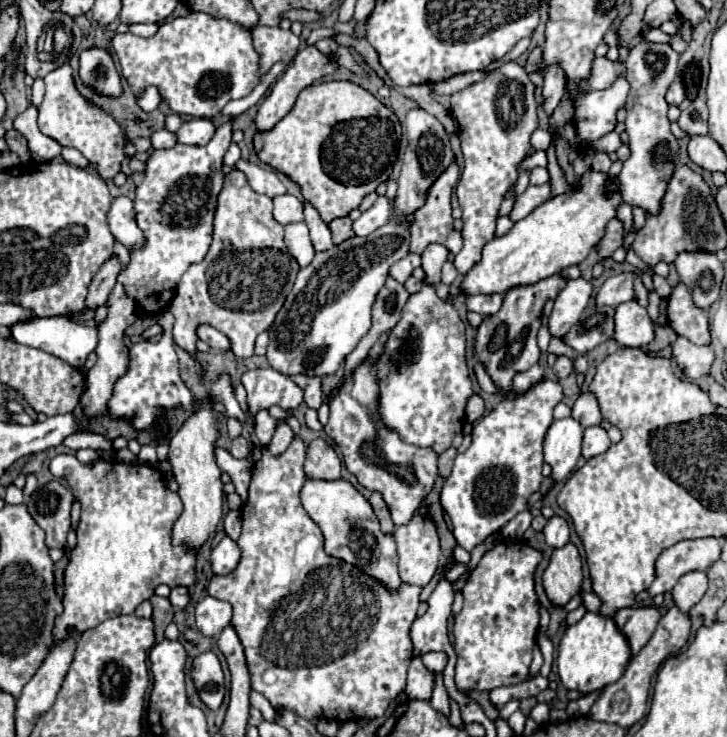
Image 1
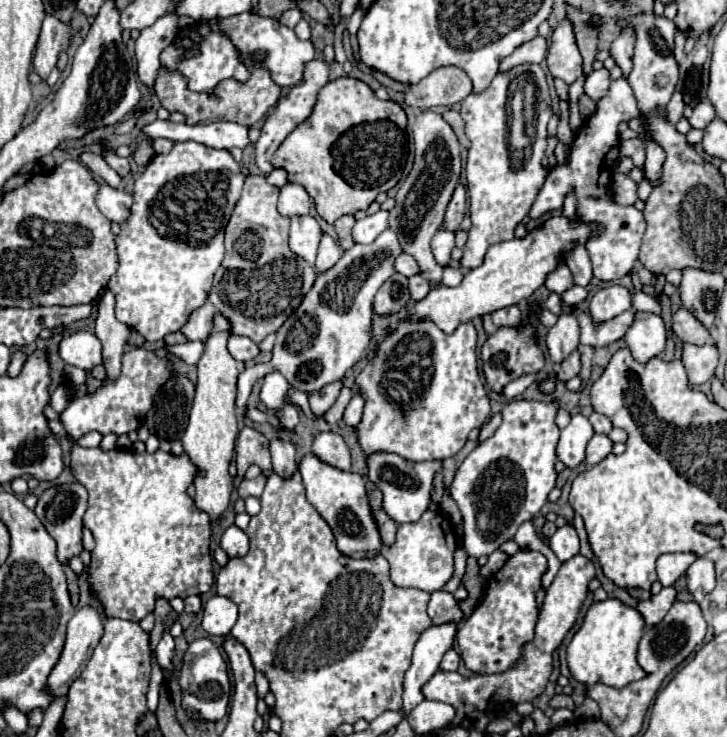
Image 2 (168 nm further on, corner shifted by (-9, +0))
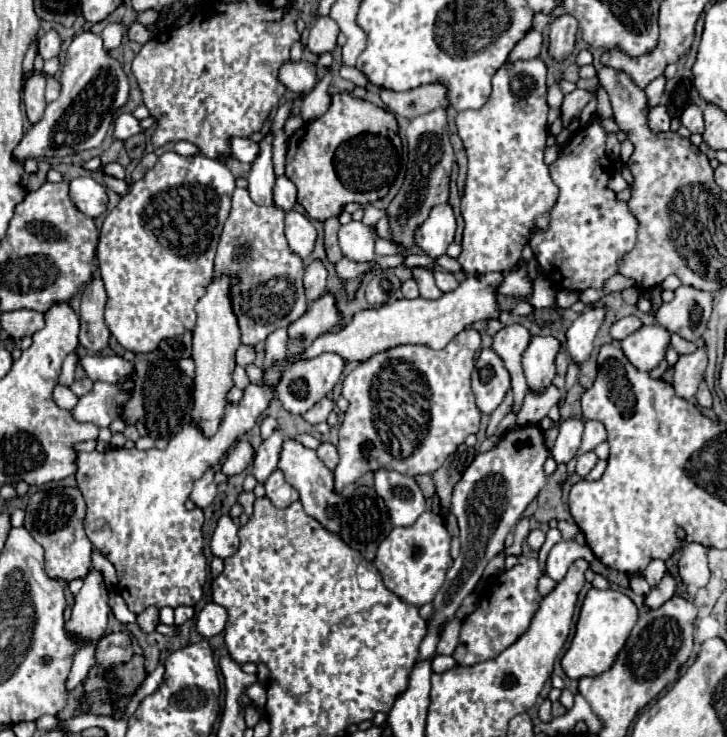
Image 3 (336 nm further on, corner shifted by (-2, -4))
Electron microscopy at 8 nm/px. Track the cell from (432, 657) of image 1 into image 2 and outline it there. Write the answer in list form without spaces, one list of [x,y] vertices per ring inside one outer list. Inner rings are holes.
[[[448,650],[440,662],[440,670],[458,670],[460,664],[460,656],[456,650]]]

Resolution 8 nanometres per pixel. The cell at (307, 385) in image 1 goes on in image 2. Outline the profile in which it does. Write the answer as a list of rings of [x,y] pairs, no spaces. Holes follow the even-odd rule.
[[[332,382],[320,390],[308,392],[308,400],[310,400],[310,408],[316,416],[324,416],[324,412],[334,404],[334,400],[338,398],[342,388],[342,382]]]

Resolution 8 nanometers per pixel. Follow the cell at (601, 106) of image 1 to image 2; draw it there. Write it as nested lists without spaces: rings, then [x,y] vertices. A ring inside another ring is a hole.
[[[622,76],[610,84],[610,90],[606,96],[602,96],[596,102],[594,114],[582,124],[576,140],[570,146],[570,156],[566,166],[556,166],[550,170],[540,194],[536,196],[530,216],[538,218],[548,210],[558,210],[562,208],[564,196],[570,188],[576,190],[578,194],[578,204],[576,212],[582,220],[586,222],[600,222],[604,224],[604,234],[592,238],[586,242],[586,250],[592,260],[594,276],[598,280],[616,280],[628,274],[636,260],[638,260],[638,250],[642,242],[642,234],[646,230],[646,220],[644,214],[638,212],[634,206],[618,206],[612,202],[608,196],[608,184],[612,176],[612,168],[618,160],[618,124],[624,120],[638,118],[638,108],[636,108],[636,98],[632,92],[632,86],[628,80]]]

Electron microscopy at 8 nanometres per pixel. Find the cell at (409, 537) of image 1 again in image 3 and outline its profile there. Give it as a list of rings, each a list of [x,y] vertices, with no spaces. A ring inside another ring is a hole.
[[[427,510],[419,516],[419,520],[413,526],[393,528],[391,534],[379,544],[373,564],[379,570],[383,584],[393,594],[397,594],[403,602],[419,608],[423,604],[429,604],[435,598],[439,586],[443,586],[443,578],[453,562],[449,546],[451,546],[451,536],[445,528],[443,518]]]

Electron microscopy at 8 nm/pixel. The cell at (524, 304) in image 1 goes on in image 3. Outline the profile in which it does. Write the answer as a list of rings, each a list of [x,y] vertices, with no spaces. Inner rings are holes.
[[[481,350],[477,358],[477,370],[473,372],[473,392],[481,414],[491,414],[511,388],[511,376],[503,366],[503,360],[491,350]]]

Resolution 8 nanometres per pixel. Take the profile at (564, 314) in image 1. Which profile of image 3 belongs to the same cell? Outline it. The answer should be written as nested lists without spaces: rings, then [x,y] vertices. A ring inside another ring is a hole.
[[[533,336],[531,344],[521,356],[521,366],[527,378],[529,390],[543,394],[551,380],[555,378],[555,354],[559,350],[559,340],[553,336]]]

